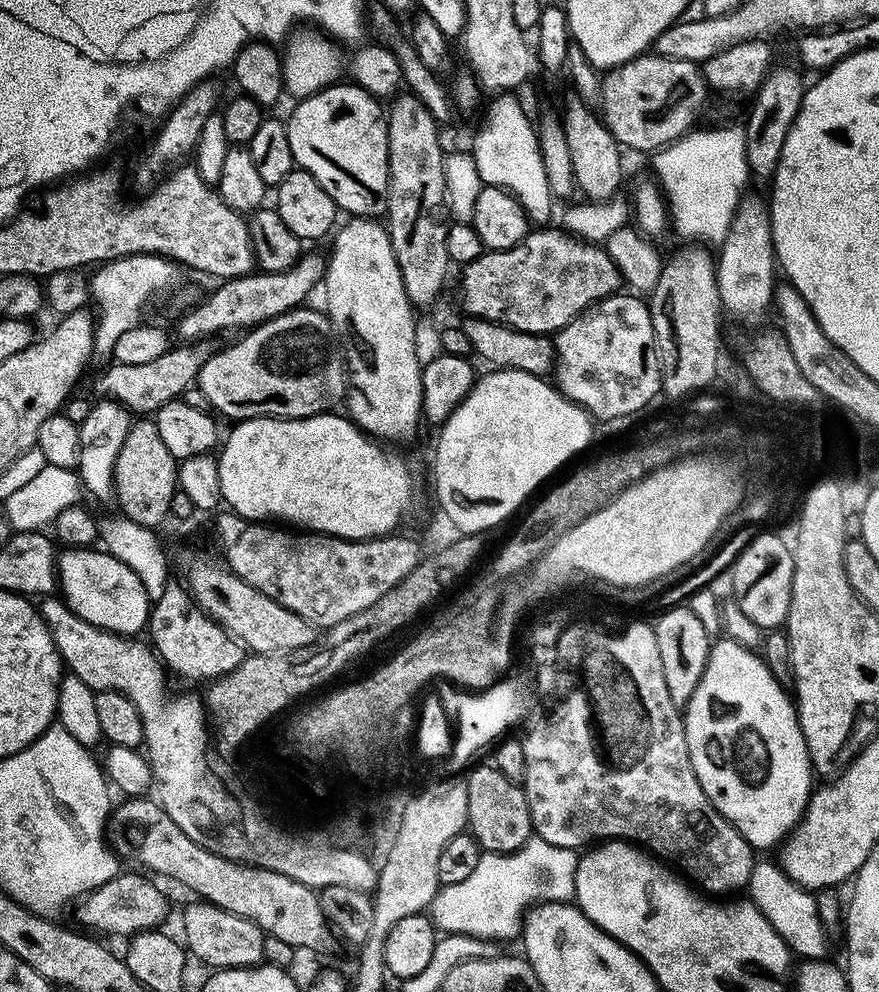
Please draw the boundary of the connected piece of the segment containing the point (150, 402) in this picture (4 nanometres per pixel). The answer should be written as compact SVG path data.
M207 339L184 342L179 345L181 348L169 347L158 358L137 365L112 362L105 372L97 374L92 388L97 392L97 397L116 400L132 414L155 414L159 408L166 406L166 402L183 397L185 390L196 384L196 376L210 355L208 344Z

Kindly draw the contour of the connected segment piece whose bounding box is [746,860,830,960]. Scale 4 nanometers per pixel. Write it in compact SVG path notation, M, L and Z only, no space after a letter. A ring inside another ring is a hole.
M768 860L753 863L752 876L746 885L747 895L758 910L772 923L774 930L787 942L797 957L804 960L822 960L829 954L828 935L826 928L819 917L816 897L801 884L795 884L780 867L779 863ZM796 916L797 918L796 918ZM796 918L796 921L794 921Z

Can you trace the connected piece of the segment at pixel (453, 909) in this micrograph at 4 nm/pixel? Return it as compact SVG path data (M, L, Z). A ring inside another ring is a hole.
M533 835L518 850L513 852L481 851L478 866L462 882L454 882L441 887L430 905L432 923L441 933L457 932L491 938L493 941L512 940L521 935L526 913L537 904L567 904L576 894L575 848L550 846L541 836Z

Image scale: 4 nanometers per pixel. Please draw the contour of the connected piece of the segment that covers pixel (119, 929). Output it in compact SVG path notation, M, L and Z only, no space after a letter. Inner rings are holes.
M121 871L110 878L110 882L102 882L102 886L79 897L74 907L77 918L85 924L83 927L97 928L108 936L124 936L123 938L131 938L138 932L159 929L163 925L160 923L168 916L168 900L164 897L163 890L155 884L157 881L151 875L143 875Z

